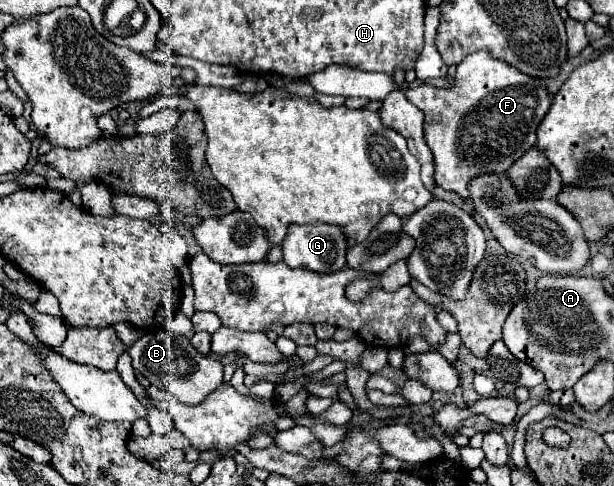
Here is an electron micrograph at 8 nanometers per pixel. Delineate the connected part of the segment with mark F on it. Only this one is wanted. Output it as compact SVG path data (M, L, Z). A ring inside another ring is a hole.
M487 49L467 55L457 65L457 87L417 87L407 93L407 99L425 113L425 141L435 157L437 185L459 193L467 201L467 181L481 173L505 173L527 149L537 143L537 127L551 107L551 97L543 79L529 77L507 61L495 59Z

